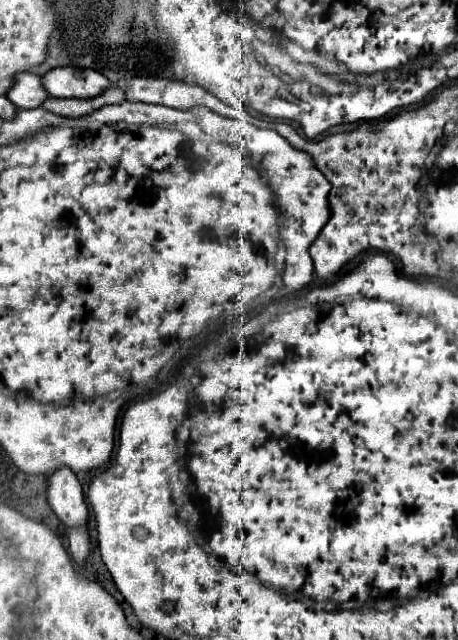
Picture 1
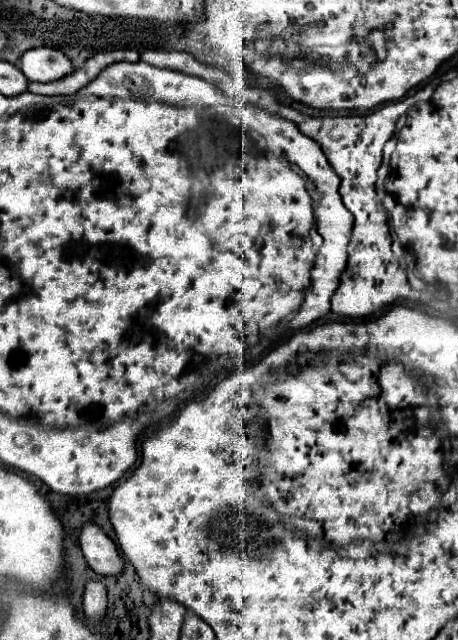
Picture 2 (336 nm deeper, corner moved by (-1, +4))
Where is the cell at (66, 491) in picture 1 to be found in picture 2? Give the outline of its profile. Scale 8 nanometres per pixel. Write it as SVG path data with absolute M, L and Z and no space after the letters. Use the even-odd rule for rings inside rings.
M84 522L80 532L80 548L88 566L100 576L116 576L122 572L124 560L116 550L116 544L102 532L100 526Z

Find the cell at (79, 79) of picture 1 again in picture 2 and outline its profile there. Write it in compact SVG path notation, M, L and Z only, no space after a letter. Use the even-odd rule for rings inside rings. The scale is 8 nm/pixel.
M34 48L24 52L20 68L30 82L52 82L74 72L72 62L54 48Z

